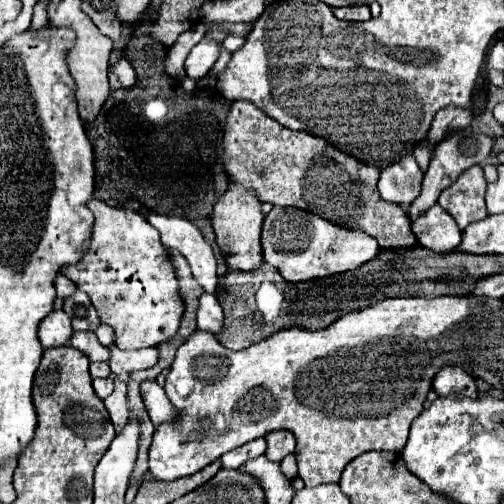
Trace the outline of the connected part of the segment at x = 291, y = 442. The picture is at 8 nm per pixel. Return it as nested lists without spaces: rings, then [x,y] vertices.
[[[276,430],[276,432],[270,432],[266,436],[266,458],[272,460],[272,462],[282,462],[284,456],[288,454],[294,454],[294,448],[296,448],[296,440],[294,440],[294,434],[292,432],[286,432],[286,430]]]

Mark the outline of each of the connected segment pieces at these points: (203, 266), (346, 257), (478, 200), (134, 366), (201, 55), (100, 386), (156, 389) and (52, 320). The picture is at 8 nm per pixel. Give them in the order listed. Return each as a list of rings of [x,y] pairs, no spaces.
[[[152,212],[146,216],[146,220],[160,232],[162,244],[166,248],[178,250],[188,260],[194,278],[204,286],[204,290],[208,294],[214,294],[218,284],[216,258],[200,230],[190,220],[172,216],[162,216],[158,220],[158,214]]]
[[[274,206],[262,224],[262,252],[264,260],[272,264],[286,282],[296,284],[356,270],[370,262],[380,248],[372,236],[366,236],[366,232],[338,228],[336,224],[300,208]]]
[[[472,166],[464,170],[454,184],[442,190],[438,202],[440,206],[452,214],[458,228],[466,228],[472,222],[478,222],[488,216],[484,194],[486,194],[486,178],[480,166]]]
[[[114,345],[114,348],[110,348],[112,352],[112,360],[110,360],[110,368],[112,368],[112,374],[114,376],[120,376],[120,374],[132,374],[136,370],[146,370],[146,368],[152,368],[160,354],[156,348],[142,348],[142,350],[121,350]]]
[[[204,38],[202,42],[198,42],[185,60],[186,76],[192,80],[204,78],[214,66],[214,62],[218,60],[218,54],[220,54],[220,48],[218,44],[214,44],[214,40]]]
[[[94,378],[92,384],[94,384],[96,394],[98,394],[102,400],[106,400],[106,398],[112,394],[112,390],[114,390],[114,382],[112,382],[112,378]]]
[[[144,380],[140,384],[140,392],[154,428],[158,428],[164,422],[178,422],[176,408],[172,408],[164,388],[156,380]]]
[[[62,310],[50,312],[50,316],[46,316],[38,328],[38,338],[44,349],[66,346],[72,334],[74,330],[70,326],[70,318]]]

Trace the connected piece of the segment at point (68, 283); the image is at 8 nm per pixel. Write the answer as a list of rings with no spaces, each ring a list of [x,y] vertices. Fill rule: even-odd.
[[[60,274],[56,278],[56,292],[58,292],[58,298],[66,300],[66,298],[70,298],[76,292],[76,284],[72,280],[68,280],[64,274]]]

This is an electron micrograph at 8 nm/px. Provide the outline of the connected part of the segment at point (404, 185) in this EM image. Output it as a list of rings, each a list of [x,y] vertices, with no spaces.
[[[404,156],[380,172],[378,190],[386,202],[412,204],[422,186],[422,172],[414,156]]]

